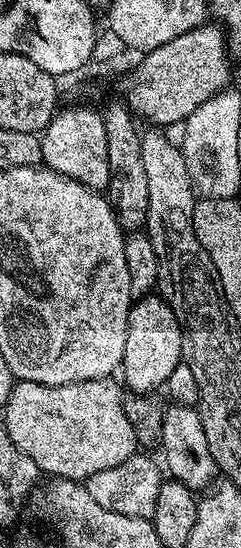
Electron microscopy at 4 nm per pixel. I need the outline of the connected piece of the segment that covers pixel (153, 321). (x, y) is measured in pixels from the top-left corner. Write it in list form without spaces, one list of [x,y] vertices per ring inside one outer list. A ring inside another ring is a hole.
[[[159,293],[147,294],[145,298],[133,301],[128,313],[126,328],[126,352],[120,361],[120,370],[125,387],[132,389],[136,396],[148,396],[159,388],[167,387],[170,372],[178,368],[184,357],[182,348],[182,332],[174,312],[169,308]]]

